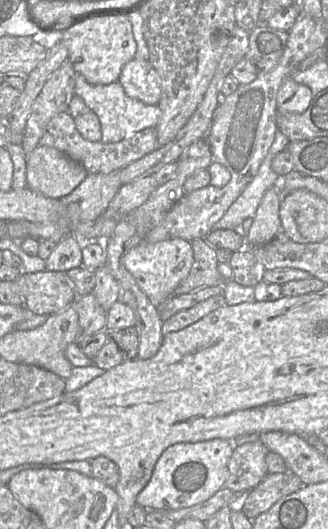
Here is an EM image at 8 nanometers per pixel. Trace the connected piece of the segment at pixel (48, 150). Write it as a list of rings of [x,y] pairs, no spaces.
[[[38,145],[26,157],[27,187],[49,198],[61,199],[69,195],[87,175],[81,164],[53,147]]]

